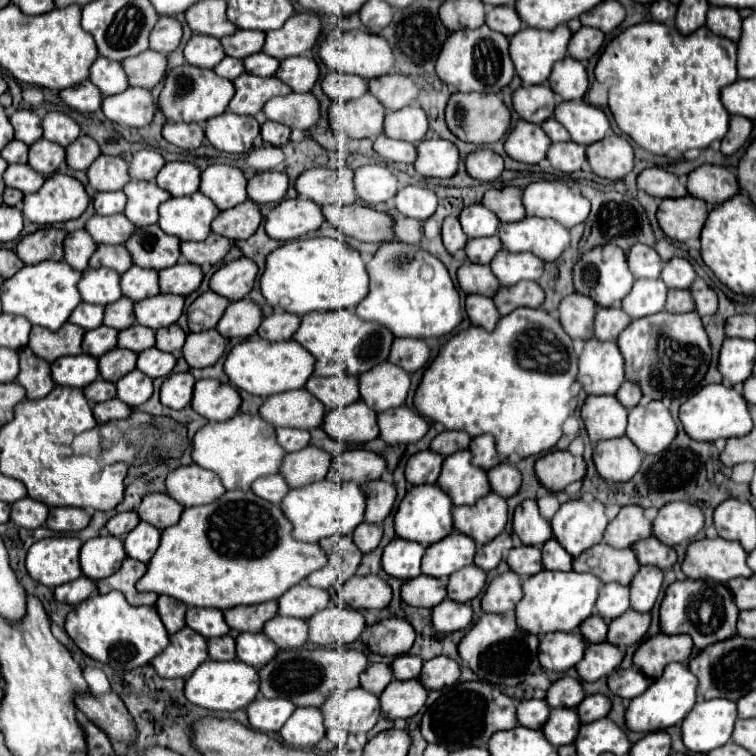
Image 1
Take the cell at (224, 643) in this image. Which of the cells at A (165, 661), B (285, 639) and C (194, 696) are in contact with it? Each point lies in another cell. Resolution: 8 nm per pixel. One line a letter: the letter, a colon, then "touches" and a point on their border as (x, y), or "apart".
A: touches (207, 649)
B: apart
C: touches (221, 660)

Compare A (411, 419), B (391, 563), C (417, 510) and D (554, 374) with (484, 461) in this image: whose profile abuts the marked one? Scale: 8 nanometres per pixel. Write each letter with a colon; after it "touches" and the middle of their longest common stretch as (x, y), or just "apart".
A: apart
B: apart
C: apart
D: touches (491, 435)

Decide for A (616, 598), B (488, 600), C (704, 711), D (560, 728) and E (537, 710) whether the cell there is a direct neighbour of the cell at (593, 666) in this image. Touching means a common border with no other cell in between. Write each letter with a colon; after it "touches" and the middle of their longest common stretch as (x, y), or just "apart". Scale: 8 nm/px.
A: apart
B: apart
C: apart
D: apart
E: apart

